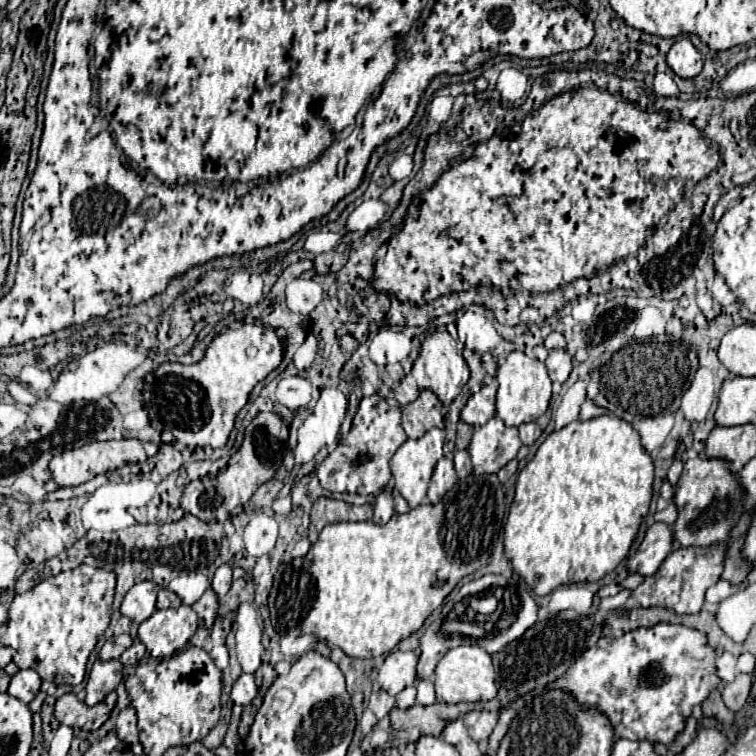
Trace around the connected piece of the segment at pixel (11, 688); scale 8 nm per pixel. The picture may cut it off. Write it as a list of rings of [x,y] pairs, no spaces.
[[[34,669],[18,671],[8,685],[8,693],[20,699],[22,703],[30,703],[38,695],[38,691],[40,691],[40,677],[38,673],[34,673]]]

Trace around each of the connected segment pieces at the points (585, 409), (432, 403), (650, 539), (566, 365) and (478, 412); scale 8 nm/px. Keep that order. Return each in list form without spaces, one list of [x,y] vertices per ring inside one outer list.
[[[586,399],[586,403],[582,405],[582,411],[580,411],[580,419],[588,421],[588,419],[594,419],[594,417],[600,417],[600,415],[606,415],[606,413],[610,413],[610,411],[602,409],[602,407],[594,405],[594,401]]]
[[[422,391],[416,401],[402,409],[402,427],[410,439],[422,437],[434,427],[444,427],[442,403],[432,391]]]
[[[666,523],[650,525],[638,551],[628,559],[630,573],[638,571],[644,577],[654,575],[660,569],[662,561],[670,555],[672,547],[674,547],[672,527]]]
[[[552,349],[546,357],[546,367],[554,383],[564,383],[572,371],[572,357],[566,353],[566,349]]]
[[[484,385],[478,393],[474,393],[464,405],[460,419],[468,425],[484,425],[496,411],[496,385]]]

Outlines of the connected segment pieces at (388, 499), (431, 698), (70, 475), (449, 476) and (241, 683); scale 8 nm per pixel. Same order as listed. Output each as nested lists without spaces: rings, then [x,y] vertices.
[[[384,489],[378,493],[376,501],[374,501],[374,517],[372,521],[376,525],[386,525],[390,521],[390,517],[394,515],[394,501],[392,501],[392,491]]]
[[[418,681],[416,683],[416,689],[418,689],[418,697],[416,697],[416,703],[422,703],[422,705],[432,705],[436,703],[436,693],[434,693],[434,683],[432,681]]]
[[[138,439],[94,441],[94,443],[88,443],[88,445],[80,447],[80,449],[72,449],[72,451],[66,451],[62,455],[56,455],[50,461],[50,473],[52,473],[52,479],[54,479],[54,483],[58,487],[74,487],[74,485],[86,483],[88,479],[92,479],[92,477],[96,477],[100,473],[118,469],[124,463],[138,463],[138,461],[146,461],[142,441],[138,441]]]
[[[442,457],[434,469],[434,475],[430,479],[430,489],[428,489],[428,501],[430,503],[438,503],[444,493],[448,489],[452,489],[452,485],[456,483],[456,471],[454,471],[454,463],[448,457]]]
[[[242,673],[238,677],[238,681],[234,683],[232,687],[232,693],[230,693],[232,701],[236,705],[248,705],[254,697],[256,697],[256,683],[254,683],[254,675],[248,675],[248,673]]]

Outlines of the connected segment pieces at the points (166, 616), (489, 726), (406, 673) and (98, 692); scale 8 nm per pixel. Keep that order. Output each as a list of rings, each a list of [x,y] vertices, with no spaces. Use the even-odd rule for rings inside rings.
[[[180,605],[178,609],[158,609],[140,623],[138,639],[152,657],[170,657],[188,645],[198,623],[198,615],[188,605]]]
[[[468,711],[464,715],[464,723],[468,727],[468,733],[470,737],[480,743],[480,745],[486,745],[490,733],[494,731],[496,727],[496,721],[498,721],[498,715],[490,713],[490,711]]]
[[[390,651],[382,665],[378,667],[378,685],[390,693],[396,695],[408,685],[414,685],[416,681],[416,663],[418,663],[418,653],[416,651]]]
[[[98,659],[92,665],[92,671],[88,673],[84,703],[88,707],[92,707],[92,705],[104,701],[104,697],[108,693],[112,693],[120,681],[122,681],[122,663],[118,659],[112,659],[112,661]]]

